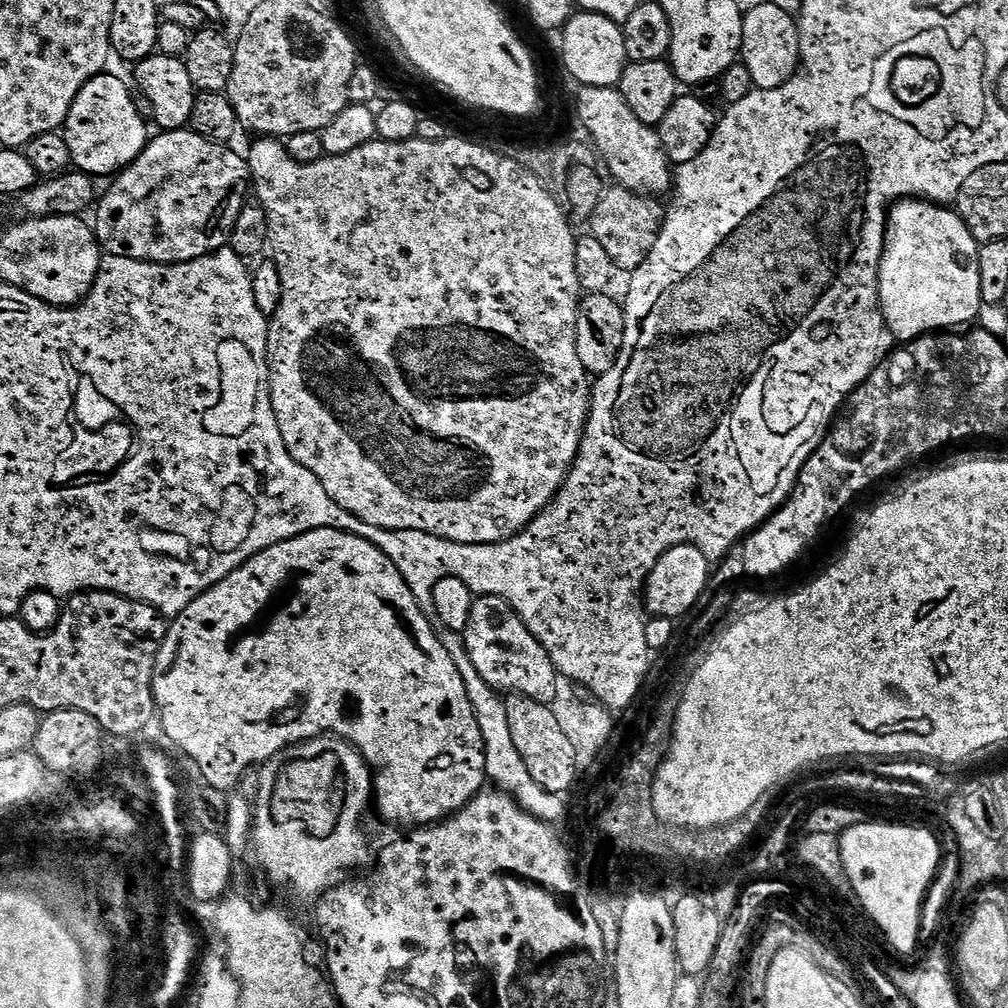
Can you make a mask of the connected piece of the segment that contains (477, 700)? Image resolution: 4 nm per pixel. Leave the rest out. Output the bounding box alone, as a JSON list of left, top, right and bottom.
[439,630,534,792]

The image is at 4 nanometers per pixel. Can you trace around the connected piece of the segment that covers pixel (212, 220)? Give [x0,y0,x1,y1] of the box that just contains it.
[94,130,250,264]

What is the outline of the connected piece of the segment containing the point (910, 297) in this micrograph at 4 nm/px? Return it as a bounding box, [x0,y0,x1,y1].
[882,199,982,342]

